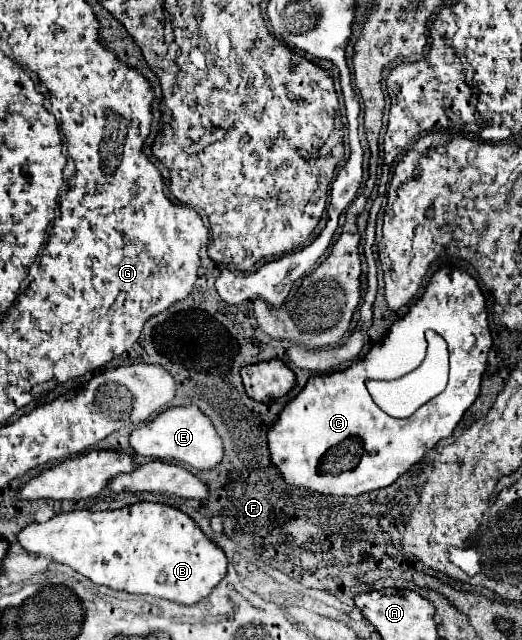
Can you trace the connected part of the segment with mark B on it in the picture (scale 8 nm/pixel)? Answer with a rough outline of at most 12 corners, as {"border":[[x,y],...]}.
{"border":[[182,510],[62,512],[18,534],[112,590],[204,600],[226,556]]}

